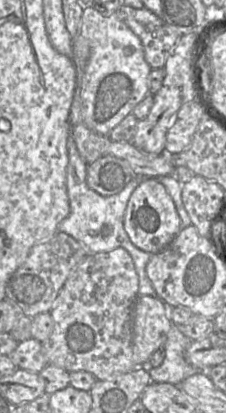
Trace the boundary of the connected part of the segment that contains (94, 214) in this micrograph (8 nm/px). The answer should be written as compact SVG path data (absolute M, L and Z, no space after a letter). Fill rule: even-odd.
M71 134L67 139L67 152L68 152L68 165L66 168L66 189L69 199L70 212L68 216L58 224L58 231L64 232L75 240L77 240L85 249L86 253L99 253L99 252L109 252L115 248L122 247L129 252L132 257L136 273L139 280L139 295L149 295L158 298L156 291L154 290L150 280L146 275L146 265L151 257L151 254L138 249L129 239L127 233L124 230L123 218L128 200L135 190L135 188L140 184L144 178L154 178L154 177L138 177L133 176L133 178L125 185L125 187L117 194L112 196L102 196L92 189L90 189L86 183L86 168L87 164L84 162L80 156L75 141Z

